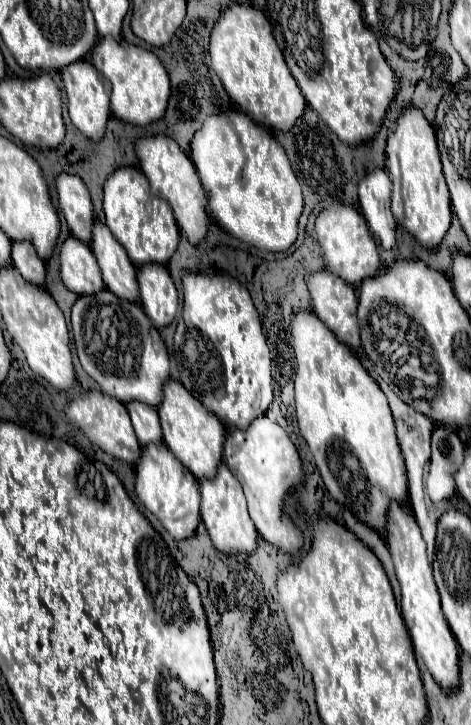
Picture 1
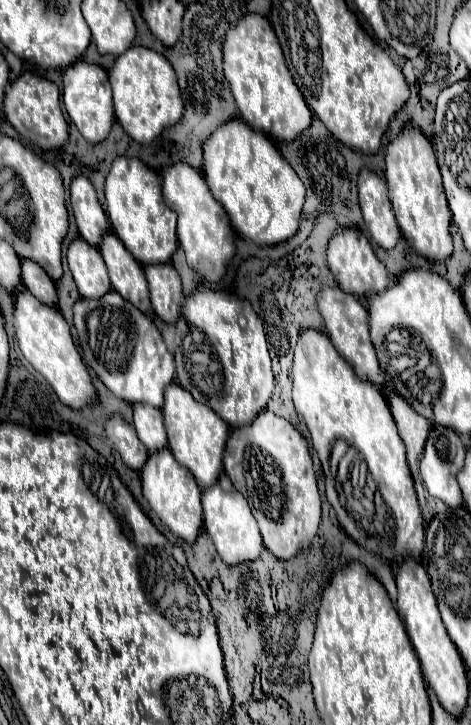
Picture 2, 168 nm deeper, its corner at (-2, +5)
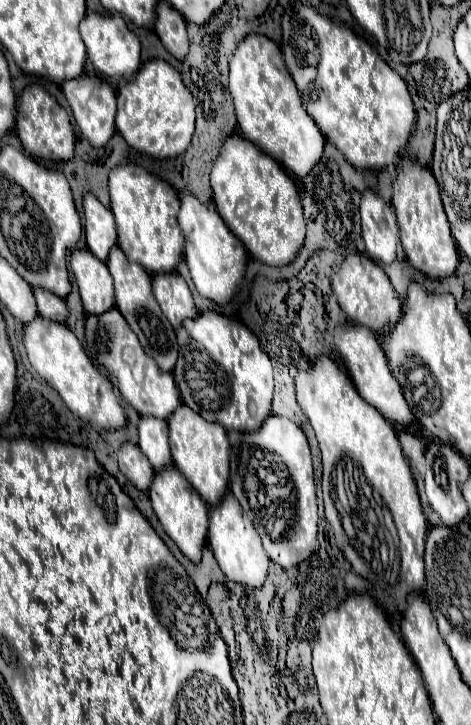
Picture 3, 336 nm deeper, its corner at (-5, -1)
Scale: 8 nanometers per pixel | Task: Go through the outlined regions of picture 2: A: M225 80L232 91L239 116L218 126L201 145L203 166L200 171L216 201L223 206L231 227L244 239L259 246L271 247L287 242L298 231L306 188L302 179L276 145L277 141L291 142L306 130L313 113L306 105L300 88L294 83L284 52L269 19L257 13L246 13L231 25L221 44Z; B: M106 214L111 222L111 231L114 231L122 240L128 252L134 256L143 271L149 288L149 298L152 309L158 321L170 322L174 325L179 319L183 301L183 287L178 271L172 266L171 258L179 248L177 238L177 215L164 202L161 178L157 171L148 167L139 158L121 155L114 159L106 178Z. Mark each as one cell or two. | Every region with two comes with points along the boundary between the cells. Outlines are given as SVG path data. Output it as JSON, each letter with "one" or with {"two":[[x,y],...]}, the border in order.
{"A":{"two":[[239,115],[248,125],[267,134],[275,142]]},"B":{"two":[[170,263],[161,262],[143,265]]}}

